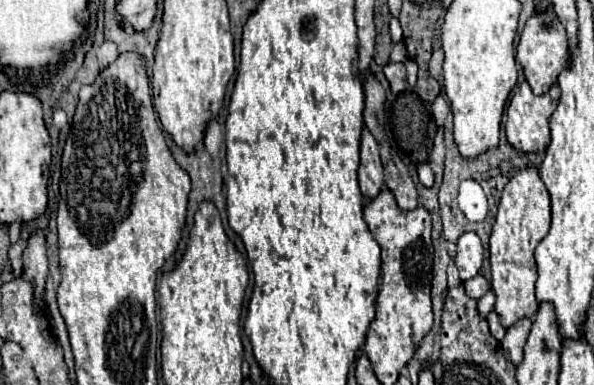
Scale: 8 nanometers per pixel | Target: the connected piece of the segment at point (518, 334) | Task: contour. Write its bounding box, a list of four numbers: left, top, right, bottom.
[501,317,531,365]

